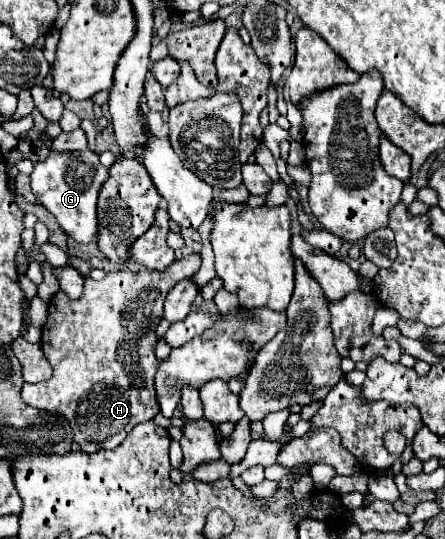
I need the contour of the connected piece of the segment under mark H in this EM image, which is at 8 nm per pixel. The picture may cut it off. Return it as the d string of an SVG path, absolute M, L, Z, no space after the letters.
M190 254L172 262L162 272L132 274L118 270L106 274L100 282L86 278L84 292L76 300L70 300L64 292L56 292L48 304L48 320L42 326L42 352L52 366L52 378L35 384L25 382L22 398L26 404L66 416L74 430L74 442L88 454L116 448L136 424L152 420L160 412L154 392L154 376L158 370L158 360L154 356L158 342L154 336L154 324L162 320L162 306L168 290L180 280L196 274L200 264L200 254Z

